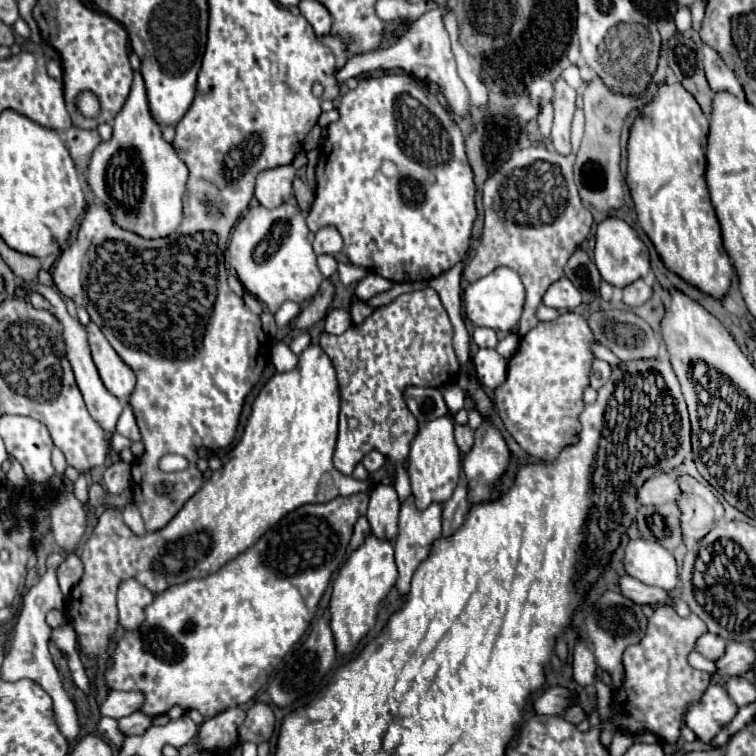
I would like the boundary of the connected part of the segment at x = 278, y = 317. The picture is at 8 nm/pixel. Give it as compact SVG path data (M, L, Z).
M287 300L285 304L281 304L281 308L275 312L275 322L277 322L277 326L279 326L279 328L289 326L289 324L297 318L299 310L301 310L299 304L293 302L293 300Z

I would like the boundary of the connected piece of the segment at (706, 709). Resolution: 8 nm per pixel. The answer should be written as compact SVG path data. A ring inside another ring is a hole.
M711 684L699 702L689 706L685 724L695 732L701 742L709 742L725 724L737 714L737 704L729 698L723 686Z

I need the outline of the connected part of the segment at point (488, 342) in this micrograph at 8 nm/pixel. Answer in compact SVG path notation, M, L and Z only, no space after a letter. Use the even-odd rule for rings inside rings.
M475 328L473 340L479 348L495 348L497 346L497 334L491 328Z

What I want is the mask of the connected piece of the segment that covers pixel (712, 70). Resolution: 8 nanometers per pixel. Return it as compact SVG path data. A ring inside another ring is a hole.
M703 44L703 66L705 66L707 82L709 82L709 86L711 86L713 92L727 90L727 92L735 94L737 98L745 96L741 84L735 78L735 74L725 66L725 62L721 60L721 56L713 48L709 48L707 44Z

